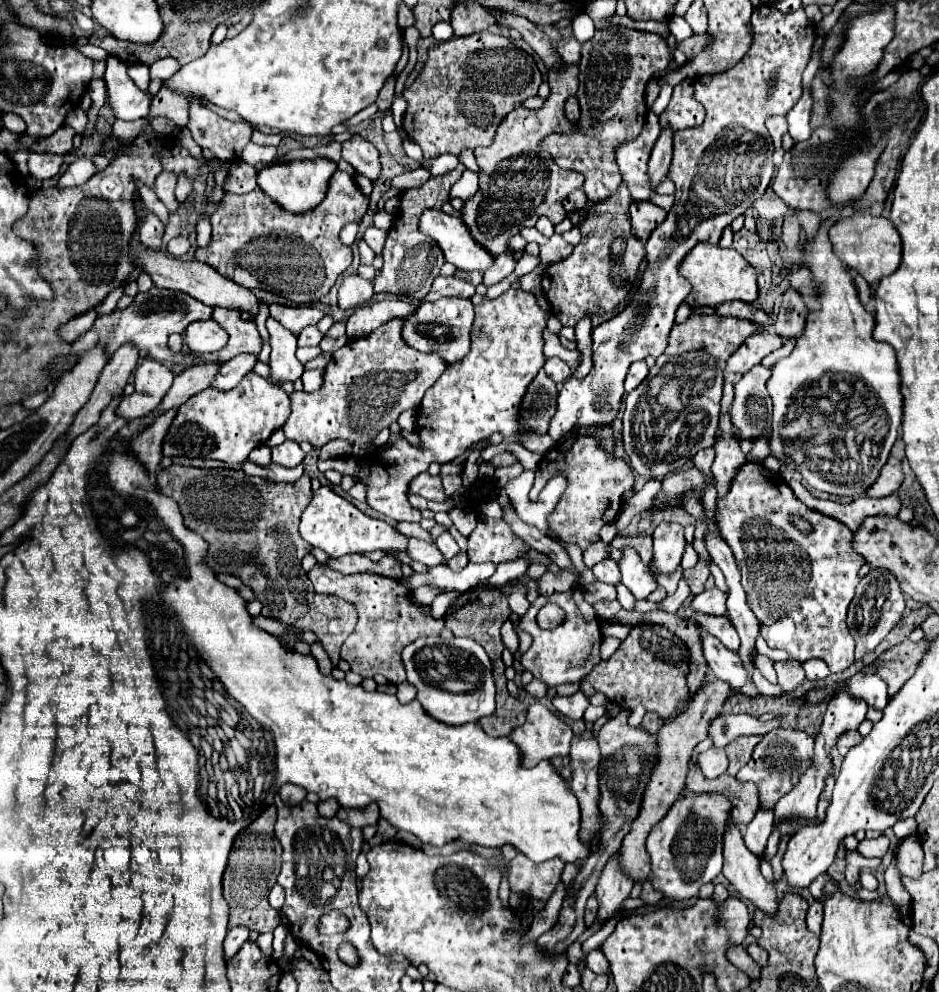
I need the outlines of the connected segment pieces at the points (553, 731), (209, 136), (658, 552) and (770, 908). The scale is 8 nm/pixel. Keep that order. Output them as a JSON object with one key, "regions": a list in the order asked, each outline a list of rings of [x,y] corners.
{"regions":[[[[536,701],[528,707],[526,723],[516,727],[508,737],[520,747],[522,765],[536,767],[542,759],[568,755],[574,733],[548,707]]],[[[192,95],[188,129],[202,149],[210,149],[218,159],[236,161],[250,143],[252,127],[244,121],[228,121],[206,107],[202,95]]],[[[662,521],[654,531],[652,575],[658,577],[662,573],[672,573],[680,565],[684,545],[686,545],[684,527],[678,523]]],[[[728,825],[724,835],[724,869],[722,875],[738,891],[742,899],[756,905],[766,915],[776,915],[778,897],[774,883],[768,883],[760,873],[760,859],[748,851],[736,825]]]]}

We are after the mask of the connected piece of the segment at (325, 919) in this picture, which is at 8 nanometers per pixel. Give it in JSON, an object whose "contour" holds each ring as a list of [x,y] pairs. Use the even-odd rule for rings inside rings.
{"contour":[[[342,911],[324,913],[322,919],[318,921],[318,933],[320,935],[342,933],[342,931],[346,931],[346,927],[350,927],[350,921],[346,919],[346,915],[342,915]]]}

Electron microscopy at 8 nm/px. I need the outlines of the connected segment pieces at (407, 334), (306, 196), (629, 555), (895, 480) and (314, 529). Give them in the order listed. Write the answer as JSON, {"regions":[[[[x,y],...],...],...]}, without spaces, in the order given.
{"regions":[[[[440,299],[422,303],[412,315],[404,317],[402,337],[410,347],[424,353],[438,353],[444,361],[456,363],[470,351],[470,327],[474,319],[474,305],[470,299]]],[[[296,159],[296,161],[288,161],[288,163],[274,163],[274,165],[258,171],[258,187],[270,199],[274,199],[282,209],[286,209],[290,213],[304,213],[304,211],[314,209],[314,205],[318,205],[320,199],[324,199],[328,181],[336,169],[338,169],[336,163],[330,159],[314,159],[314,161]]],[[[632,547],[622,549],[624,557],[618,563],[622,573],[622,583],[632,591],[636,599],[648,599],[652,591],[656,591],[656,579],[650,577],[650,569],[642,563],[638,553]]],[[[898,439],[898,443],[894,445],[888,463],[884,465],[878,481],[868,489],[868,497],[886,497],[898,491],[898,487],[904,481],[904,473],[902,473],[902,459],[904,459],[904,443],[902,439]]],[[[320,487],[314,493],[312,503],[306,507],[306,511],[302,515],[300,535],[312,547],[322,549],[330,557],[342,557],[348,553],[362,553],[362,551],[374,551],[374,549],[396,555],[396,553],[408,549],[408,537],[400,535],[390,523],[364,515],[352,503],[348,503],[346,499],[336,495],[330,487]]]]}

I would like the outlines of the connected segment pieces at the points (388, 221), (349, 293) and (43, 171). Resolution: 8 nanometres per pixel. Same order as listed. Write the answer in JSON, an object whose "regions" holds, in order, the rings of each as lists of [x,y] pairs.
{"regions":[[[[381,210],[376,215],[374,215],[374,225],[376,227],[380,227],[380,229],[384,229],[384,231],[388,231],[392,227],[394,221],[394,215]]],[[[358,273],[354,275],[346,275],[340,289],[338,289],[338,305],[340,309],[350,309],[350,307],[358,307],[370,301],[370,297],[374,295],[372,291],[374,283],[360,277]]],[[[30,153],[30,157],[28,157],[30,175],[34,175],[36,179],[54,177],[60,171],[62,163],[64,163],[64,159],[60,155],[50,155],[50,153]]]]}

